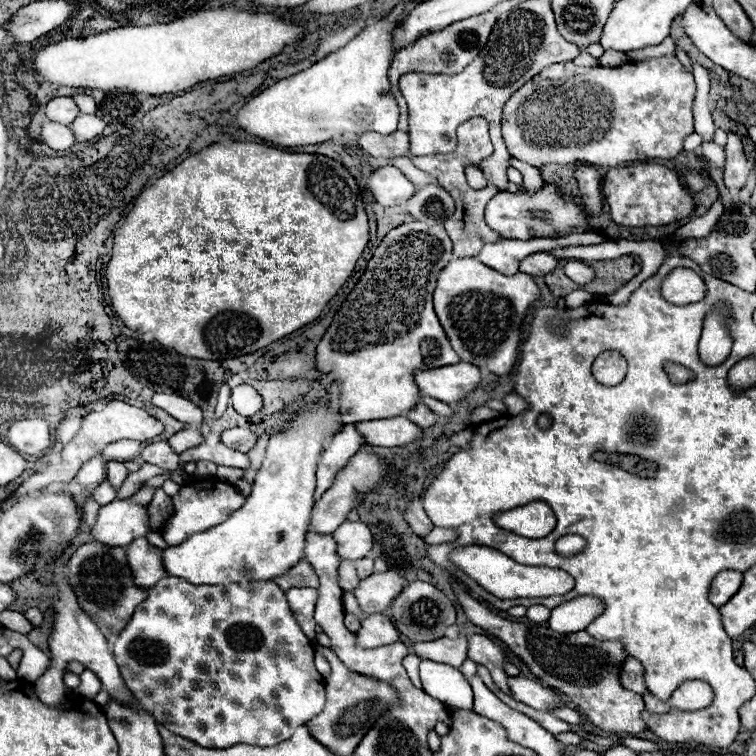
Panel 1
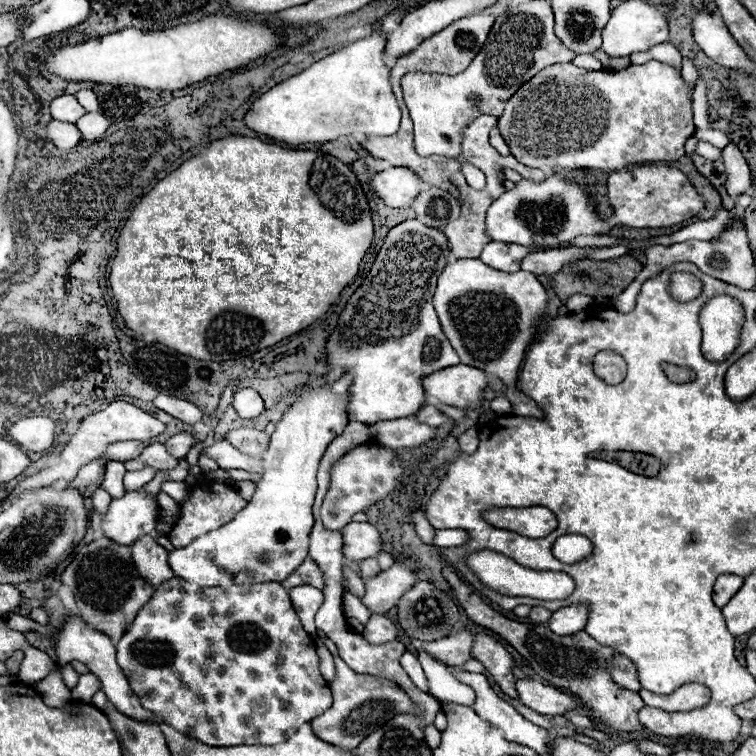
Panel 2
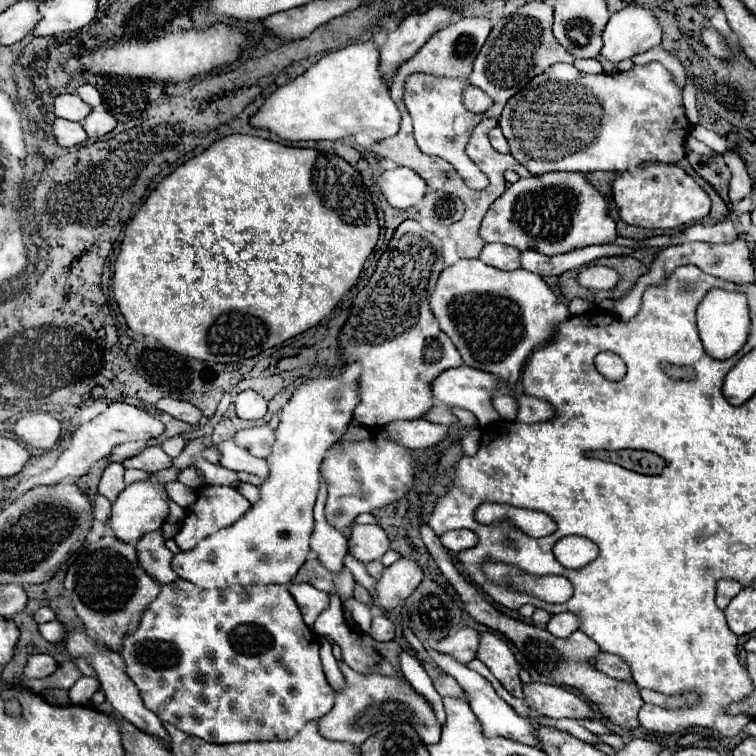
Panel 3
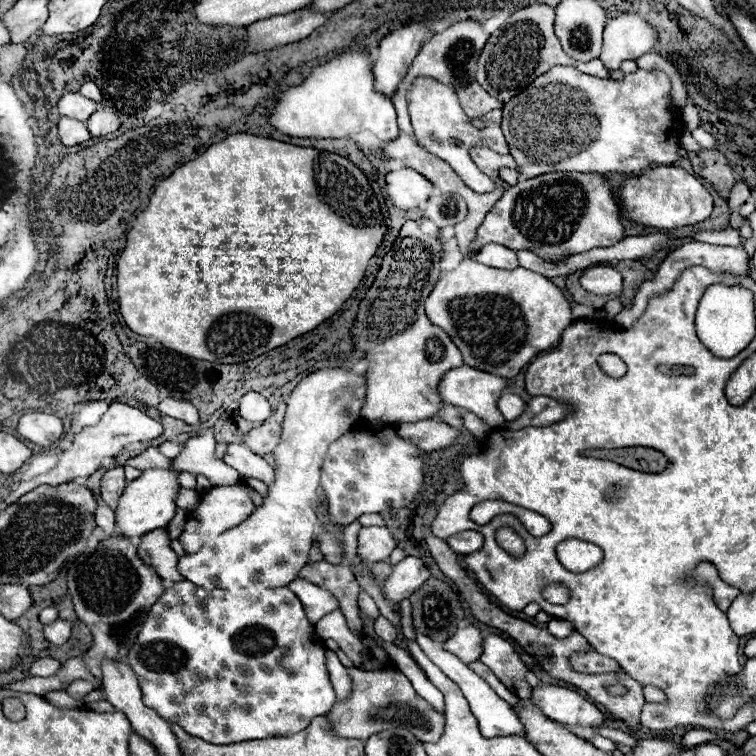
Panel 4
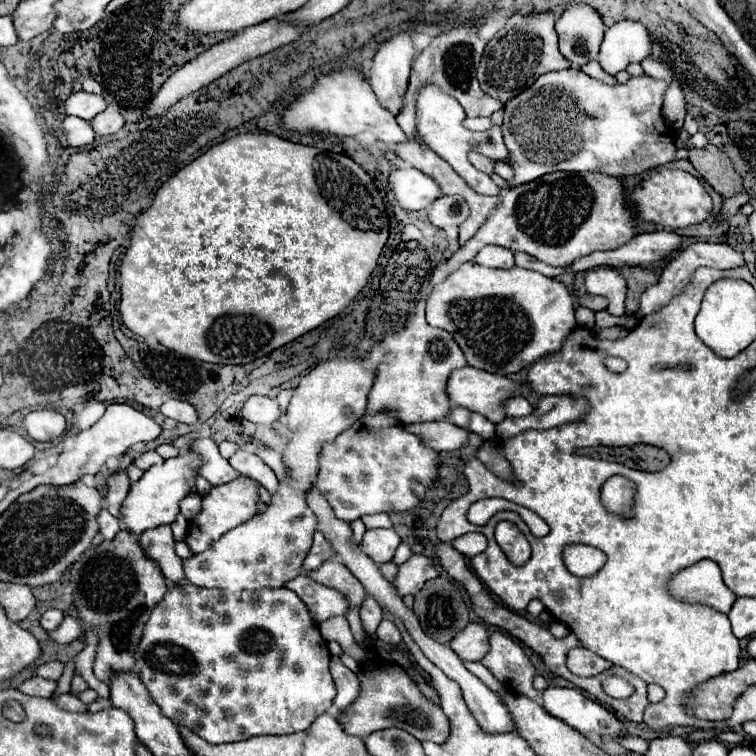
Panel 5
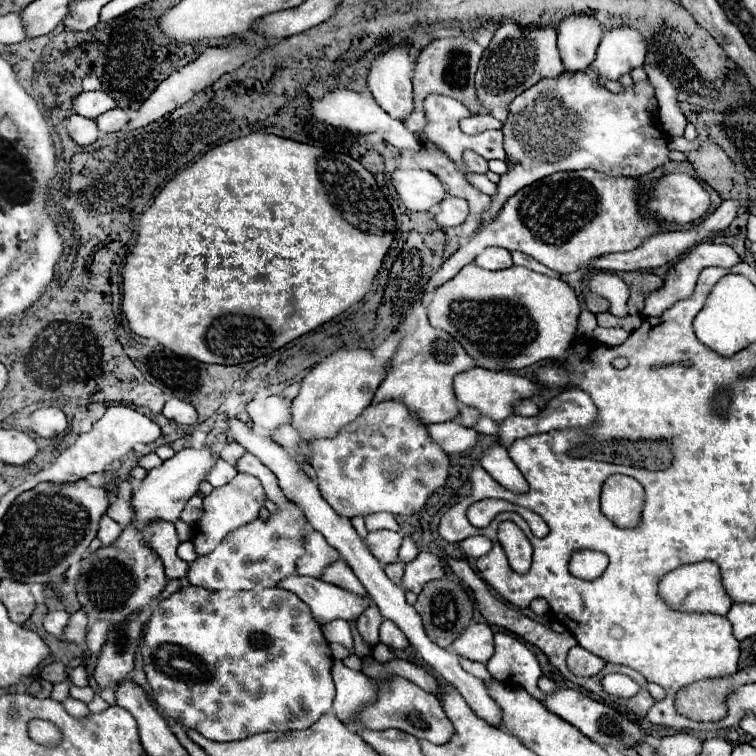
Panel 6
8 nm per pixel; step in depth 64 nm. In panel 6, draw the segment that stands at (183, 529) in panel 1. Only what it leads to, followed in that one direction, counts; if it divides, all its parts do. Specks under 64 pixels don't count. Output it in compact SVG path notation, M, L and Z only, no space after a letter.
M238 474L230 484L222 488L214 488L214 492L204 498L204 516L200 518L200 524L198 524L200 532L194 532L194 538L192 538L196 552L200 556L214 552L220 546L220 542L224 542L236 528L250 524L252 520L258 520L258 514L264 508L264 502L266 502L266 492L260 480L256 480L250 474Z

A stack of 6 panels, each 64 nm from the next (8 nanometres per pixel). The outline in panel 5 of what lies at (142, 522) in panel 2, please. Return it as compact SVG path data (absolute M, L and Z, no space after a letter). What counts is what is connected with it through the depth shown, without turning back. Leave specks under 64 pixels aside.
M188 450L184 454L178 454L176 458L168 458L160 466L148 468L140 480L132 482L130 494L122 506L122 524L134 534L156 528L160 524L172 524L180 512L180 502L192 492L192 486L196 484L200 466L202 456Z

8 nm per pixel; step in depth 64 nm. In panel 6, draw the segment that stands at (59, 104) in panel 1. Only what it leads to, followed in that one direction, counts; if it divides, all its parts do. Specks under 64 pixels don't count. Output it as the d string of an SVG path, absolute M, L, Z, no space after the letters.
M102 90L82 92L78 98L74 98L74 106L72 108L80 116L96 118L96 116L116 108L116 100L114 100L114 96L110 96L108 92L102 92Z

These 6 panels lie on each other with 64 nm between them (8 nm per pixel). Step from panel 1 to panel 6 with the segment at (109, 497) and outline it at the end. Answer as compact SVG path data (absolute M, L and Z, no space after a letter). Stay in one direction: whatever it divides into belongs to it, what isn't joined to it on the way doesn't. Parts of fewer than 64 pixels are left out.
M104 516L104 518L100 520L98 540L102 542L102 546L112 546L112 544L118 540L120 532L122 532L122 526L120 526L120 524L116 524L114 520L110 520L108 516Z

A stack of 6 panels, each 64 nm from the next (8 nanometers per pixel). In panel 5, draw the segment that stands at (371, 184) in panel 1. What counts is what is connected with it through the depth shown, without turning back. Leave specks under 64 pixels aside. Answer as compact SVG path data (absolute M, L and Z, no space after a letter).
M416 168L394 170L390 172L388 182L404 210L426 210L436 198L442 196L436 180Z

